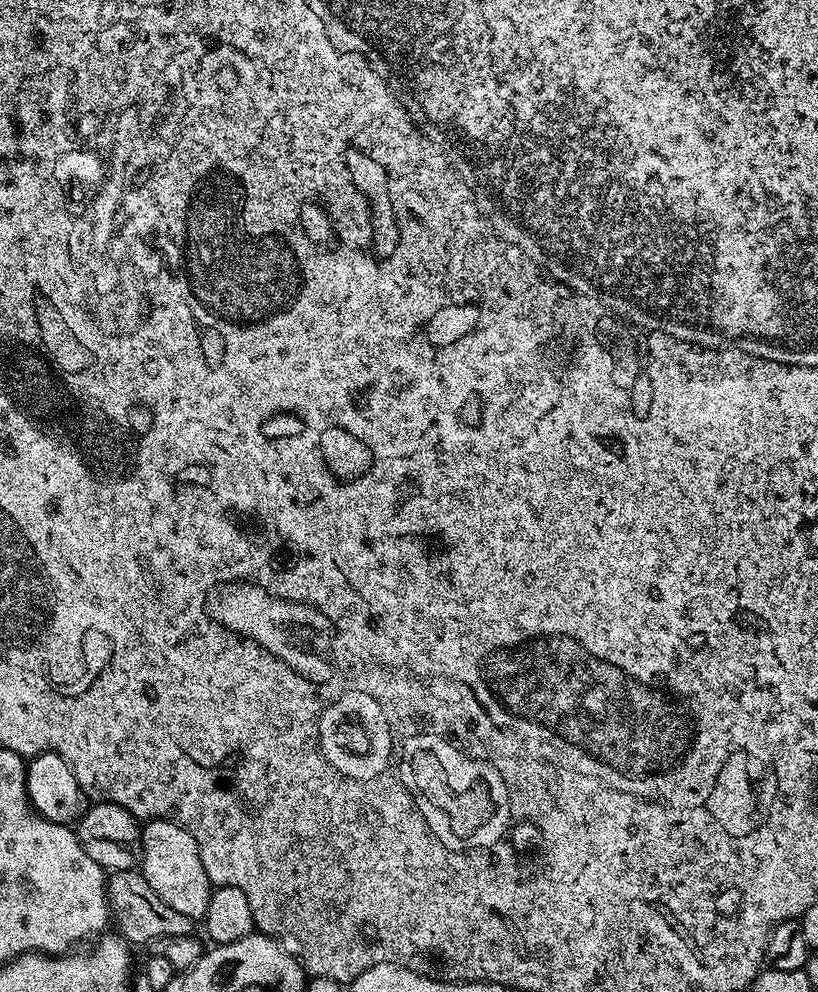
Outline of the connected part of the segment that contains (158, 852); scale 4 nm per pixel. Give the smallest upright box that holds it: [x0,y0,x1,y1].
[139,820,213,922]

